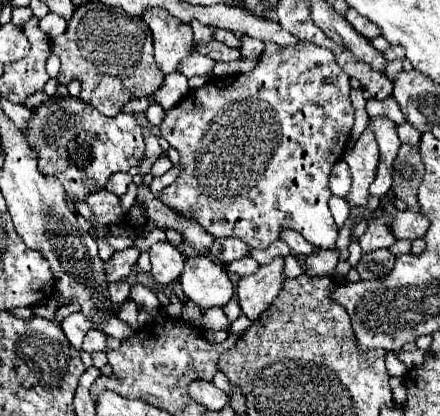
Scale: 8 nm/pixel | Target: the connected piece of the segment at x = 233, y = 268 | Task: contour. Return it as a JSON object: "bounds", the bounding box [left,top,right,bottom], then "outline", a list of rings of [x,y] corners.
{"bounds":[226,258,260,276],"outline":[[[240,258],[240,260],[226,264],[226,270],[232,274],[238,274],[238,276],[244,276],[244,274],[252,274],[256,270],[256,266],[260,266],[260,264],[254,262],[252,258]]]}

